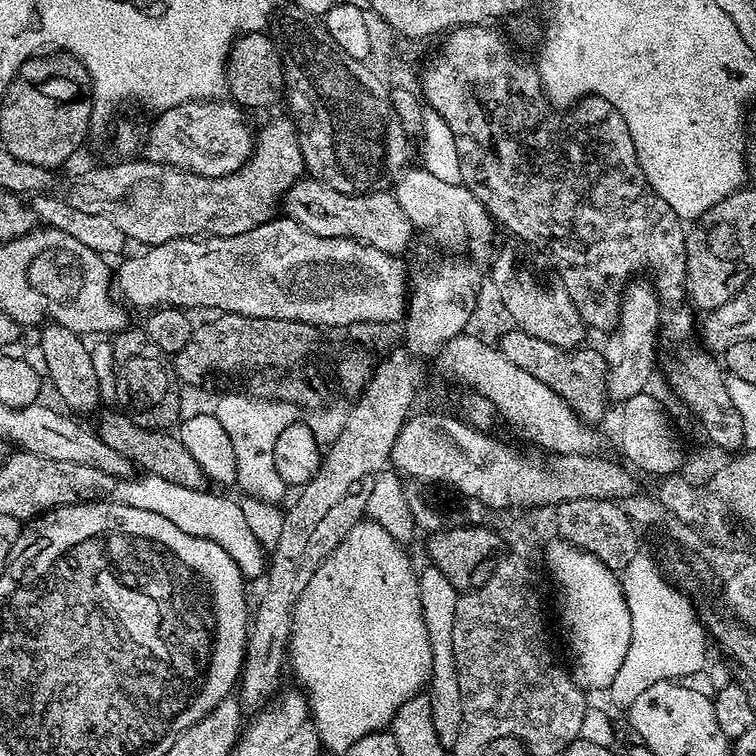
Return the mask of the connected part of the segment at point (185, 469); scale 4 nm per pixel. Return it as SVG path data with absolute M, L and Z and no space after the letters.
M123 411L99 413L100 421L94 424L94 431L110 450L118 450L120 454L132 461L137 469L143 470L149 476L166 478L166 482L178 482L178 486L187 488L203 489L206 484L206 477L202 466L194 462L190 450L182 446L179 435L168 430L157 430L154 428L143 428L138 426Z

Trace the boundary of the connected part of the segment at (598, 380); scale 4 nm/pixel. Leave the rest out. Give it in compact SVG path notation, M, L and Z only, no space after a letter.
M513 327L512 332L505 334L498 340L500 353L507 360L514 362L526 374L534 374L538 382L546 382L556 390L556 393L565 400L574 410L579 420L583 420L589 426L596 423L604 416L604 407L610 404L608 398L608 363L604 360L603 351L596 352L589 346L581 346L575 350L550 346L550 342L542 342L542 338L534 338L526 334L522 329Z

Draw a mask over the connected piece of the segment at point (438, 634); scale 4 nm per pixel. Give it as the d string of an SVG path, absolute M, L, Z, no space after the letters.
M427 565L419 573L419 602L423 622L427 628L427 638L431 646L432 675L428 684L431 698L434 728L444 748L452 750L461 734L464 720L464 700L458 682L457 666L454 662L453 628L457 614L457 598L460 593L450 585L450 580L436 567Z

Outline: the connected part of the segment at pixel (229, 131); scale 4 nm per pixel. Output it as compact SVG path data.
M223 99L191 100L173 108L165 108L152 124L148 141L143 141L143 155L156 164L169 164L184 172L206 178L222 178L237 172L252 156L254 128L248 125L245 109Z

